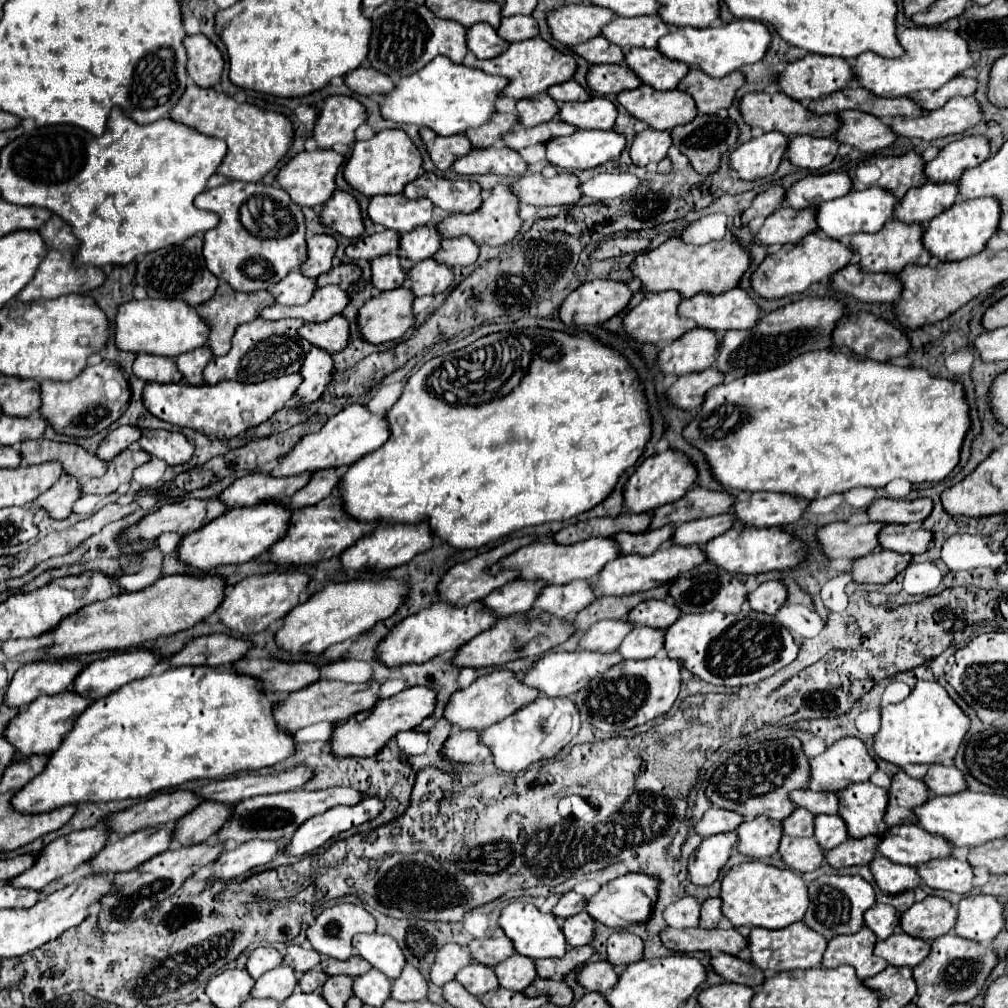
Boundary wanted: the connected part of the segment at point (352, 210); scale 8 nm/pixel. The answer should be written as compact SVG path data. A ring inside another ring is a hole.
M335 191L331 199L319 211L321 223L331 231L349 239L357 239L363 233L363 219L359 203L345 191Z

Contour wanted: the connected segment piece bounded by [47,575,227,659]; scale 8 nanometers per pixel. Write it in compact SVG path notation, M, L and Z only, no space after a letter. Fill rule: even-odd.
M167 575L141 591L123 593L117 599L107 599L103 603L91 603L83 607L83 611L61 621L53 633L47 633L55 639L49 647L49 655L51 659L67 659L97 651L129 649L143 641L191 629L195 623L215 613L225 597L225 587L227 583L221 575Z

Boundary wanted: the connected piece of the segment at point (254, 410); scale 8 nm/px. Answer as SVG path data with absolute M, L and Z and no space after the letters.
M285 375L261 383L237 383L237 381L223 381L217 385L199 385L191 387L187 383L147 383L141 395L145 409L161 421L167 421L177 427L187 427L199 431L207 437L217 439L233 439L245 433L249 427L255 427L267 421L275 411L283 409L291 395L297 391L301 383L301 375Z

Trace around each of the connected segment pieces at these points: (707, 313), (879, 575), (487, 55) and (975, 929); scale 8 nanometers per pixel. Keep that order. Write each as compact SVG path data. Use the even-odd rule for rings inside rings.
M739 287L717 295L701 291L685 299L679 305L679 313L693 319L697 327L721 333L729 329L751 329L765 315L765 311Z
M887 549L877 551L857 559L851 569L851 577L857 583L889 583L911 563L911 557L913 555L909 553L901 555Z
M477 23L475 27L467 29L467 49L477 59L493 59L501 55L505 49L505 41L497 37L497 31L487 23Z
M965 895L959 901L959 917L953 927L957 937L989 943L1005 927L1003 905L991 895Z

